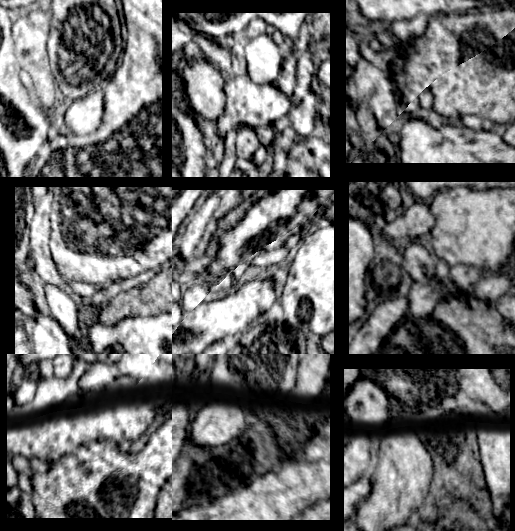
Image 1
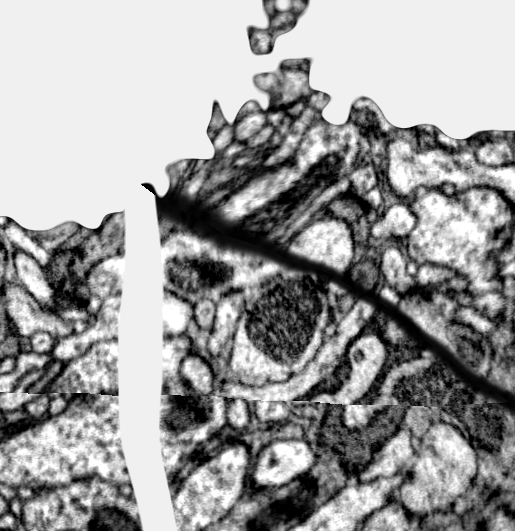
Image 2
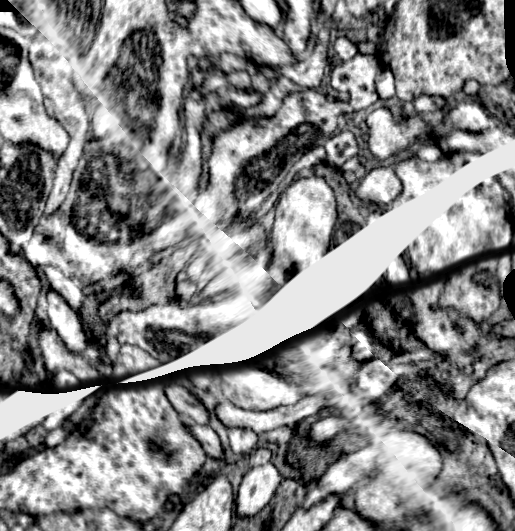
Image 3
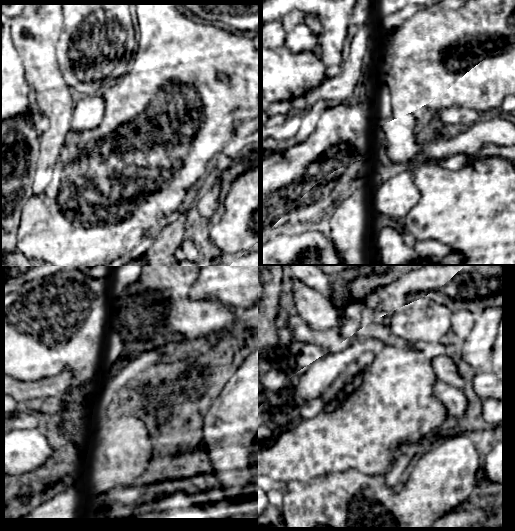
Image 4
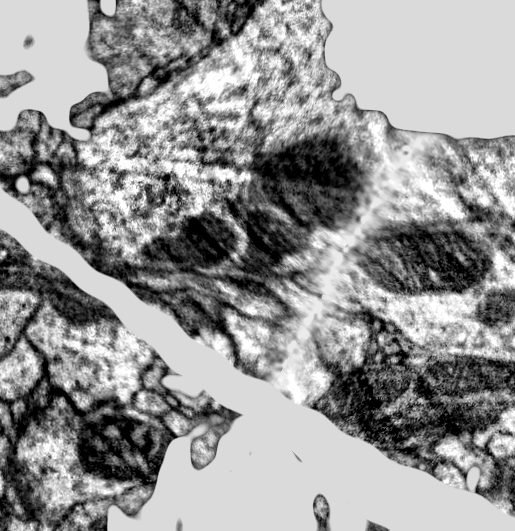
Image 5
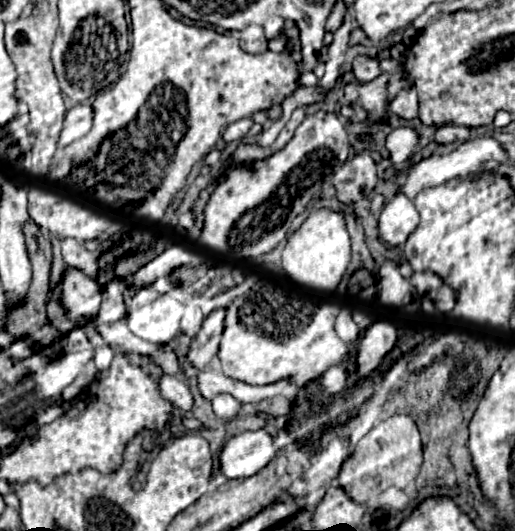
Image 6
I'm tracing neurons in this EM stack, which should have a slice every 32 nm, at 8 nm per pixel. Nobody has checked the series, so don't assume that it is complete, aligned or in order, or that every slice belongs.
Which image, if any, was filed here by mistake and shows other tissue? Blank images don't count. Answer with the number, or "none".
5

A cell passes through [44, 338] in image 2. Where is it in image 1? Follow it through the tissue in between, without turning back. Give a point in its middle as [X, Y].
[63, 365]

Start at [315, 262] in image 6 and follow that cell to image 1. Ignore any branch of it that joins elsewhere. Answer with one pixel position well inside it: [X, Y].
[320, 269]

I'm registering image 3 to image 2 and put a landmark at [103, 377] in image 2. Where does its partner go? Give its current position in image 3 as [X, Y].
[140, 408]

